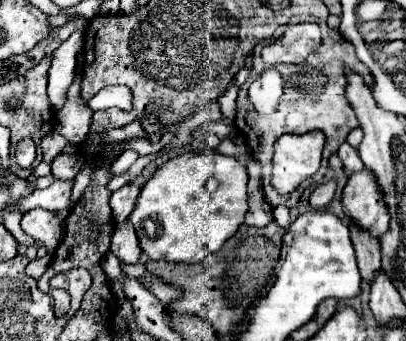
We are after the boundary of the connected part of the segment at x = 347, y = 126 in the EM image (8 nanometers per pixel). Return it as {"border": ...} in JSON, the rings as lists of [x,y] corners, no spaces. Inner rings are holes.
{"border":[[[327,24],[323,28],[323,44],[321,48],[311,54],[305,64],[293,66],[293,64],[281,64],[277,66],[279,72],[285,78],[285,94],[281,96],[281,134],[303,134],[311,130],[321,130],[325,134],[325,158],[329,158],[333,152],[337,152],[337,146],[347,138],[347,134],[357,128],[357,116],[345,98],[347,88],[347,74],[345,70],[353,70],[363,76],[365,84],[373,88],[373,76],[369,70],[365,70],[365,64],[357,60],[357,54],[353,52],[353,44],[345,40],[337,30],[331,30]]]}

